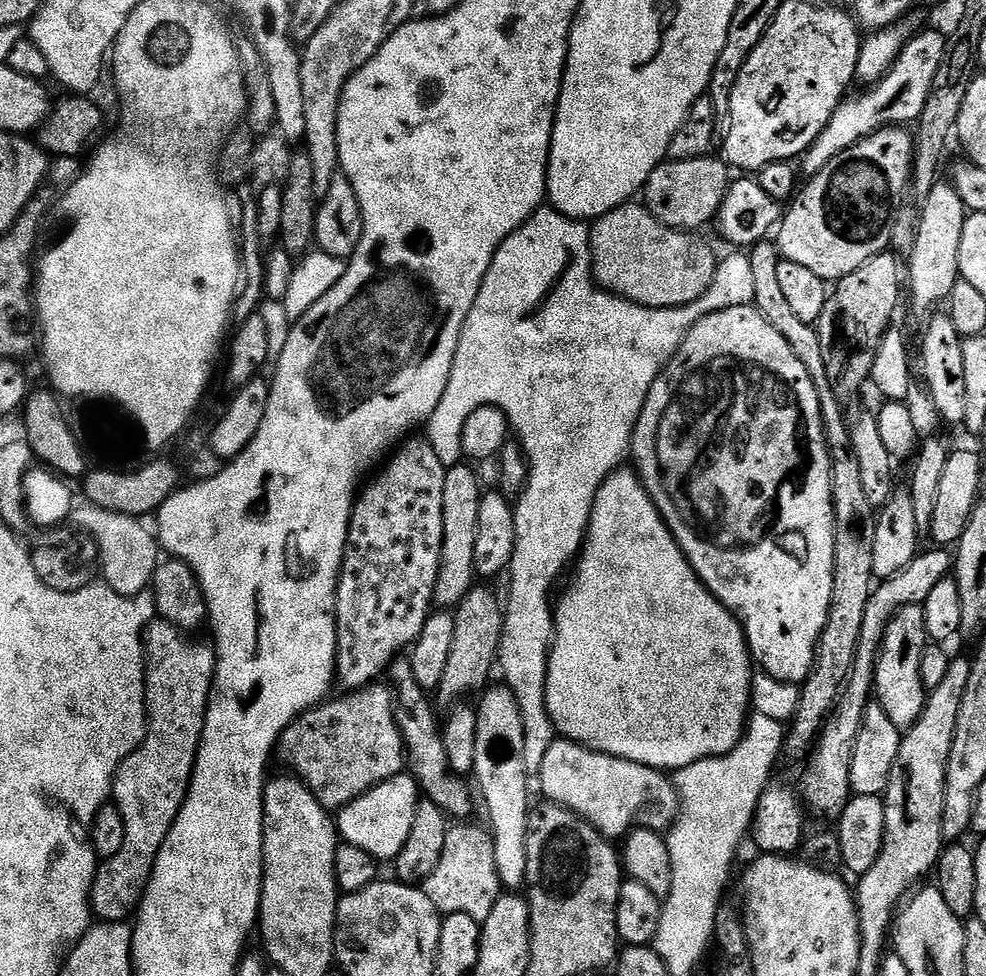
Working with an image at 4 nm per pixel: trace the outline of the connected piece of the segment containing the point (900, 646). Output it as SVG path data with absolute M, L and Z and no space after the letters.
M913 602L898 609L892 615L892 621L884 631L884 641L880 647L880 656L876 660L876 683L874 696L880 708L886 710L890 722L901 730L907 730L918 722L924 709L926 689L923 684L920 667L923 650L930 643L924 621L924 610L919 603Z

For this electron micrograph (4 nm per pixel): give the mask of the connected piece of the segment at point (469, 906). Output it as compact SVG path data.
M456 824L449 827L442 859L430 878L423 881L424 893L441 915L467 914L483 923L502 895L502 885L494 860L495 846L491 833L484 827Z

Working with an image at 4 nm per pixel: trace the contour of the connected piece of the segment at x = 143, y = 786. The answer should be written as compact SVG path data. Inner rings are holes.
M159 618L148 625L143 635L144 701L148 707L148 733L139 748L135 748L121 762L116 781L112 783L111 799L124 819L126 842L122 842L122 850L118 850L114 858L103 861L97 867L92 883L92 911L104 922L127 921L139 909L140 899L144 897L156 865L158 850L162 850L162 842L166 842L166 834L170 834L170 826L174 826L188 797L188 788L192 785L192 771L196 769L196 755L204 733L208 700L212 696L212 679L216 676L216 649L211 643L203 644L188 636L191 635L185 629L176 628Z

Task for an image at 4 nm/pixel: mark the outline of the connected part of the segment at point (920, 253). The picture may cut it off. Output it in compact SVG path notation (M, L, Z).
M938 182L930 191L921 210L917 226L917 240L906 256L906 292L912 295L912 308L916 312L933 311L932 304L947 301L960 279L958 242L961 238L966 209L959 191L951 183Z

